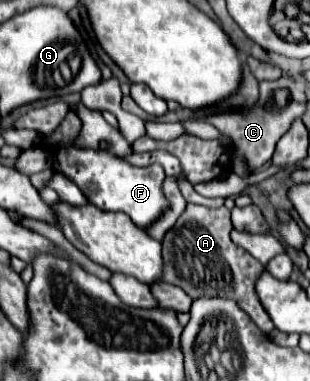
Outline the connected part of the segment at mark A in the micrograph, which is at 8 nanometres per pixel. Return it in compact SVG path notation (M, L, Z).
M188 204L176 226L168 230L162 240L164 282L182 288L190 298L232 298L252 318L252 322L264 330L264 334L270 334L274 330L274 322L256 298L256 278L260 278L264 266L250 252L236 246L230 232L232 222L226 206L210 210L198 204Z

